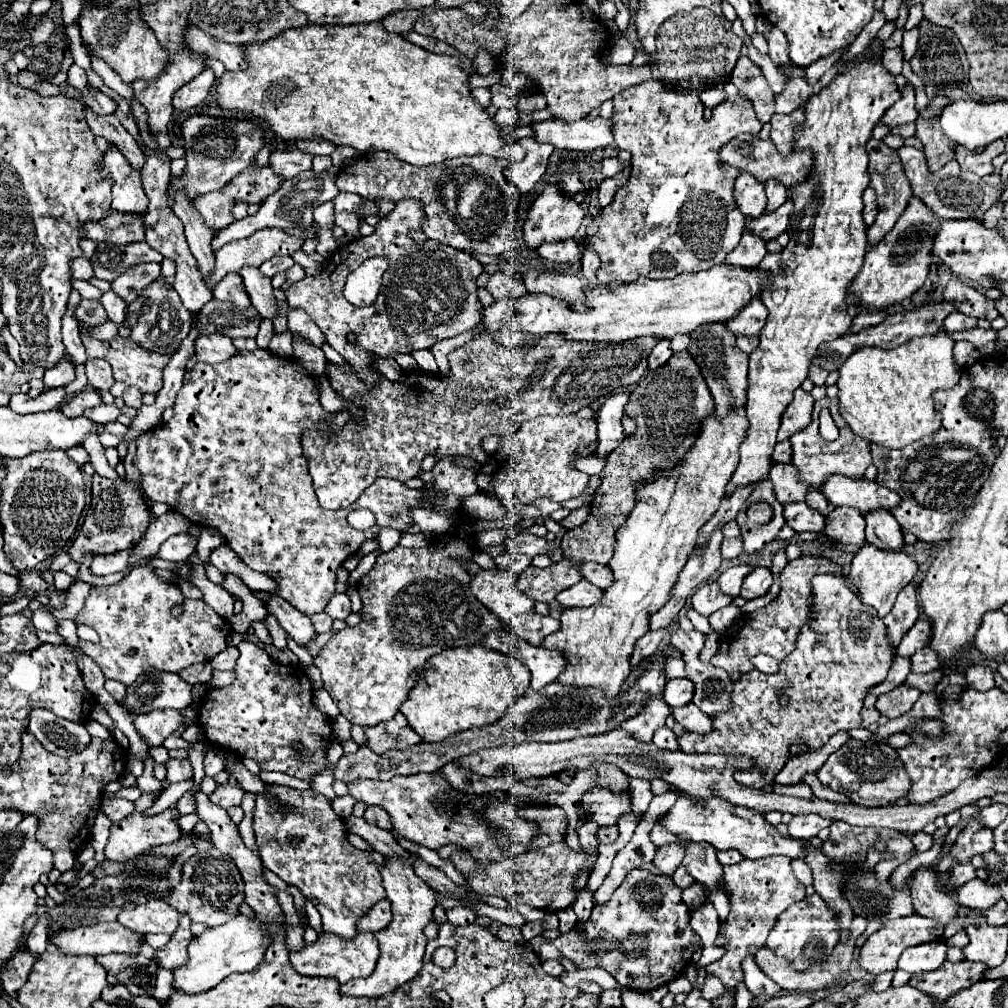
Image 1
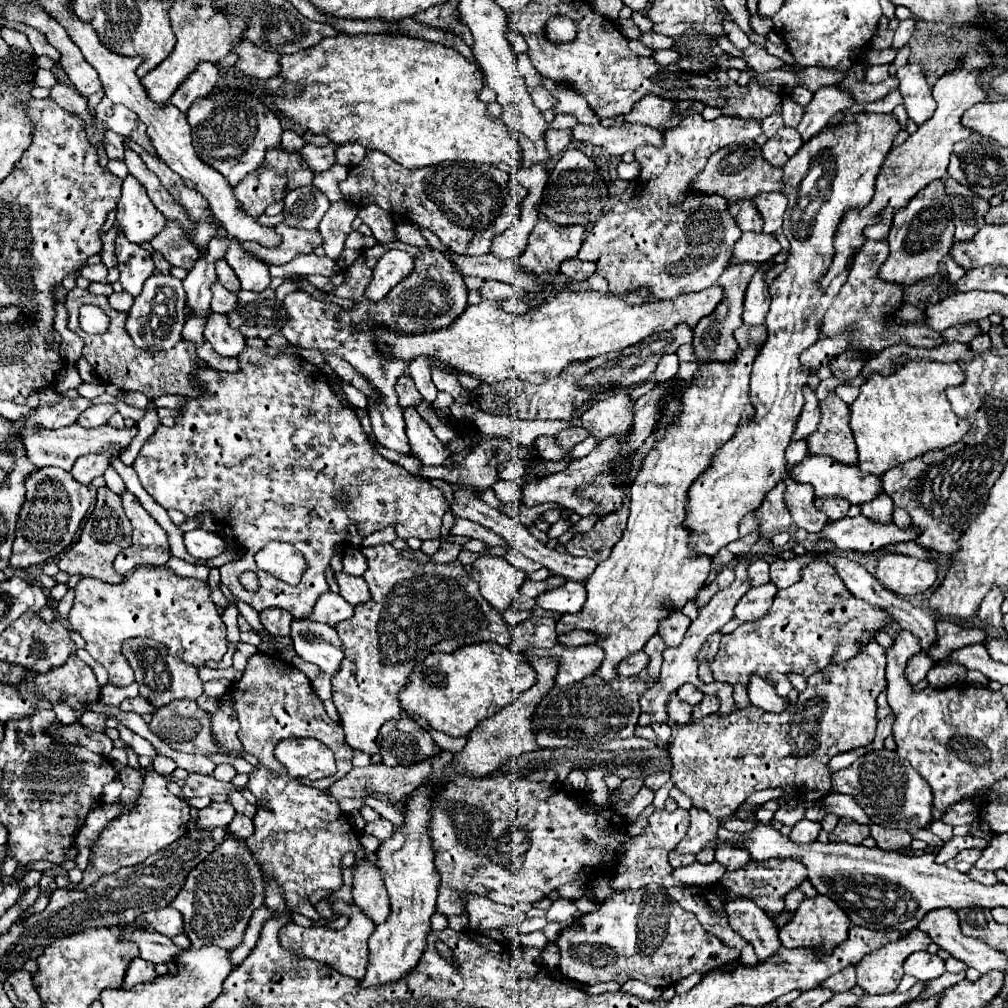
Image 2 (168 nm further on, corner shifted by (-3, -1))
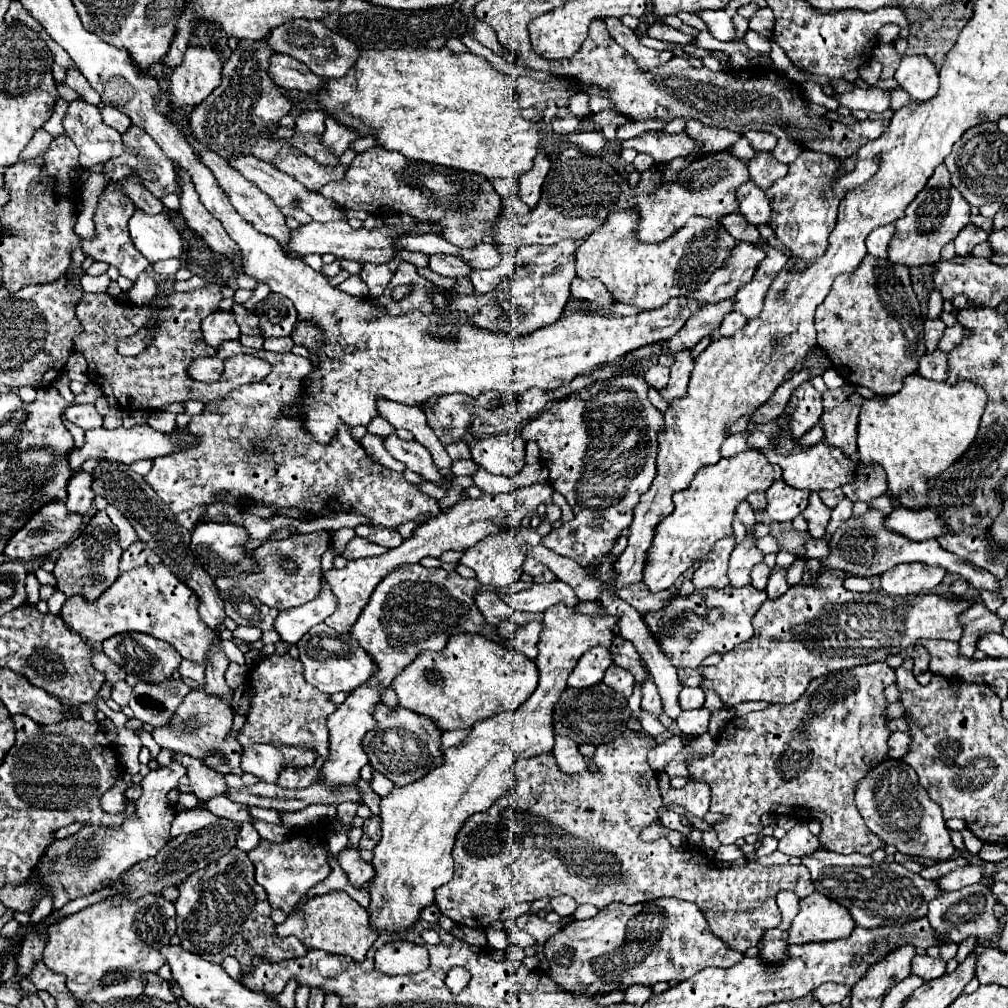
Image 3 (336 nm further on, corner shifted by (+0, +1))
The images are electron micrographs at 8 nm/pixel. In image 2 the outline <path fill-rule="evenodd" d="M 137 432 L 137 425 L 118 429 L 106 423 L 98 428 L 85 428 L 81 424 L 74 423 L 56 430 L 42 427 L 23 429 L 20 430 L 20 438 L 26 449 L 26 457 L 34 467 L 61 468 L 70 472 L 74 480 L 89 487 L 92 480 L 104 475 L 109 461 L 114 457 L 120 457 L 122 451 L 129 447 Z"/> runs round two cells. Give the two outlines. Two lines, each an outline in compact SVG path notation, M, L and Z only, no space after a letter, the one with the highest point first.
M74 423L56 430L42 427L23 429L20 430L20 438L26 449L26 457L34 467L38 469L56 467L70 472L76 460L82 456L87 456L87 454L101 454L111 451L120 457L122 451L125 451L126 447L129 447L129 444L133 442L137 432L137 425L131 428L118 429L106 423L98 428L85 428L81 424Z
M111 451L101 454L87 454L87 456L82 456L76 460L70 474L74 480L89 487L92 480L97 476L104 475L109 466L109 461L114 457L117 457L117 454Z

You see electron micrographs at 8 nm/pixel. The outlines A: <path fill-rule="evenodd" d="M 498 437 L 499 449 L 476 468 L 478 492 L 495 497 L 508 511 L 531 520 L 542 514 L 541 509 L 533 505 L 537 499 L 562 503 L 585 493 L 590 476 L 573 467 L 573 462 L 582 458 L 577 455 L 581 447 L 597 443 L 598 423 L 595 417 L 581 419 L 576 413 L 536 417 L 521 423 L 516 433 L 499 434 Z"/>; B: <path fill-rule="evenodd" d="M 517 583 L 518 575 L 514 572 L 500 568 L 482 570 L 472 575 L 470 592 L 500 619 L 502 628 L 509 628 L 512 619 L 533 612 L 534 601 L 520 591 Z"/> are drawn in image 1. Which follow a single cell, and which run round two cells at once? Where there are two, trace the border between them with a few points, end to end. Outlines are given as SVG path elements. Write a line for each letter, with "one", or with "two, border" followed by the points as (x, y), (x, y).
A: one
B: one

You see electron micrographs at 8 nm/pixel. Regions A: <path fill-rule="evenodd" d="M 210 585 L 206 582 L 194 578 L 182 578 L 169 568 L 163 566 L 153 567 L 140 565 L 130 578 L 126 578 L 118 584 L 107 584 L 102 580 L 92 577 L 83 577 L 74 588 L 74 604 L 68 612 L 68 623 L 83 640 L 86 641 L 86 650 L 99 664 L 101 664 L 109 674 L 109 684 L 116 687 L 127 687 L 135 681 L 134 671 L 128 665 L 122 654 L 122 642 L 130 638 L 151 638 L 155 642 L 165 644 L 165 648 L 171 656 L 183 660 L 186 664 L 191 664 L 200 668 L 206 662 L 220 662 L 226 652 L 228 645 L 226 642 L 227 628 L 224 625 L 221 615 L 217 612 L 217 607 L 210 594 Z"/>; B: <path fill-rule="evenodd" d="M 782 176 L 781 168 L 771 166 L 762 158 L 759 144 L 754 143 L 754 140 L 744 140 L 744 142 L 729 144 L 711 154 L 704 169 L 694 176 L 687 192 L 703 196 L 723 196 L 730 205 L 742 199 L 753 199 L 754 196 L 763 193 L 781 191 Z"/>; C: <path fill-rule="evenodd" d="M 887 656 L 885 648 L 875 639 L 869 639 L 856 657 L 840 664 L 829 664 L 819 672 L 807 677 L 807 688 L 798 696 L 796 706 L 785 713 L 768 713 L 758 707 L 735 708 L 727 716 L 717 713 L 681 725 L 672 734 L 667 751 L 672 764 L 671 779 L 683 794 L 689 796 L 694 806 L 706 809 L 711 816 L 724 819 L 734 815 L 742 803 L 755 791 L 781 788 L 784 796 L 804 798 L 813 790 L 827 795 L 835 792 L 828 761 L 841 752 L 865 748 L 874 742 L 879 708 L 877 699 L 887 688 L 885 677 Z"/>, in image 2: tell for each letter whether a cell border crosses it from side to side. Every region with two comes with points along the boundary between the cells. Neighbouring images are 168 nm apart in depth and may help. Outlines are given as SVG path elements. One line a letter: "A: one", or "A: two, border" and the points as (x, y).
A: one
B: one
C: one

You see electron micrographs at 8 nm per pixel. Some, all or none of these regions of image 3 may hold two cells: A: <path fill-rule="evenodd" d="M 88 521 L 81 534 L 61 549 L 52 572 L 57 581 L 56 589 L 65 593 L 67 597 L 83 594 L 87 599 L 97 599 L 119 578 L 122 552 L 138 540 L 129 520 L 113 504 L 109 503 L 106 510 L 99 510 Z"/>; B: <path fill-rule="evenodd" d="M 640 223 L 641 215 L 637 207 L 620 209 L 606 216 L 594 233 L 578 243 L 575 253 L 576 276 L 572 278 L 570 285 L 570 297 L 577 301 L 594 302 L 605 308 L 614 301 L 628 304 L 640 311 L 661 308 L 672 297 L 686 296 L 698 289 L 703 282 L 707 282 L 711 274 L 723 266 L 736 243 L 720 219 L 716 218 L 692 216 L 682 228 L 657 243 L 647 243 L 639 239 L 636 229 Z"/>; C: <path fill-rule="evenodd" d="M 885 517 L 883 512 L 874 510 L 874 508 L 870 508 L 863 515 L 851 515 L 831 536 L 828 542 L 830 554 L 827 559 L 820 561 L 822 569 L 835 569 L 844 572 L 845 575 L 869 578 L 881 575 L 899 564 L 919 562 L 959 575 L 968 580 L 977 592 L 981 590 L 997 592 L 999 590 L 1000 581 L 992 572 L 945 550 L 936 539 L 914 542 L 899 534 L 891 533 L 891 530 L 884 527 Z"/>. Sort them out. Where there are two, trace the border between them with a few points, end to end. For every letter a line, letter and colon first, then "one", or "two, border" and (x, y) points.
A: two, border (106, 510), (106, 514), (117, 530), (118, 545), (123, 550)
B: two, border (576, 275), (584, 278), (596, 277), (614, 300)
C: one

